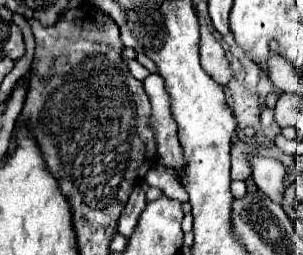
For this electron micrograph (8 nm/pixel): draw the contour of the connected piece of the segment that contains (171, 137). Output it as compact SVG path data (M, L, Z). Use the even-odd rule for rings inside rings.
M148 74L144 80L144 90L152 104L150 126L154 130L154 138L158 144L160 164L168 168L178 168L182 164L182 152L178 148L176 122L170 112L170 94L164 88L164 80L160 74Z

